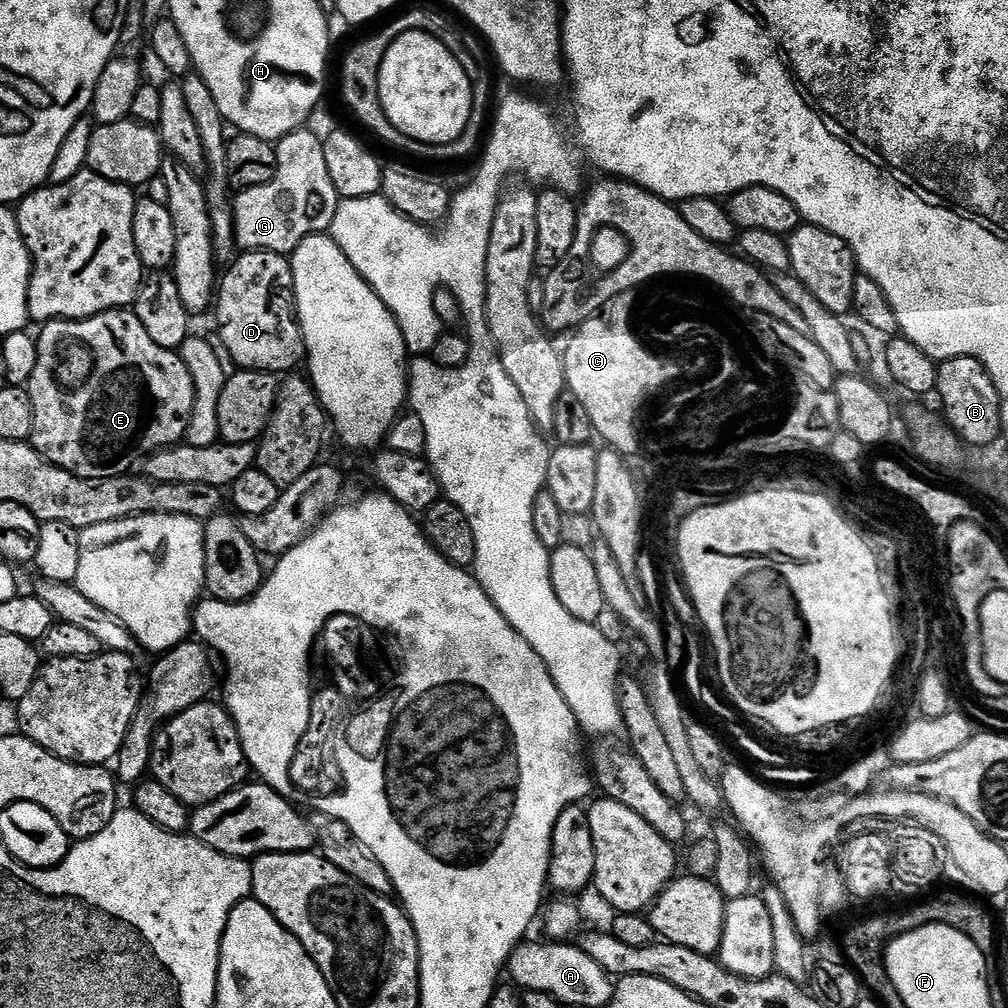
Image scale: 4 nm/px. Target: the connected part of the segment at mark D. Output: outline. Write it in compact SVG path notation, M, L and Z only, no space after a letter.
M241 251L227 265L228 273L218 280L218 291L214 297L214 313L216 324L220 327L219 343L224 343L223 351L228 351L227 359L236 363L235 367L249 372L270 372L288 374L293 371L296 363L305 359L304 336L300 332L300 321L294 311L292 287L292 261L288 256L279 256L276 252L245 252Z

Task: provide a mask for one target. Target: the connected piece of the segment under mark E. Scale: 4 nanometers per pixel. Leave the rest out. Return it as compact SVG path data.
M135 311L103 312L85 320L50 320L39 331L36 341L37 366L34 367L33 376L27 382L26 391L34 406L34 426L30 443L34 450L38 450L38 454L44 456L45 460L78 478L114 478L131 473L135 469L132 467L135 464L137 467L138 462L143 461L144 457L149 456L151 452L171 448L185 439L184 431L187 430L188 424L190 428L193 423L196 410L196 387L192 381L192 375L179 351L163 348L158 346L158 342L151 340L142 322L138 322Z

